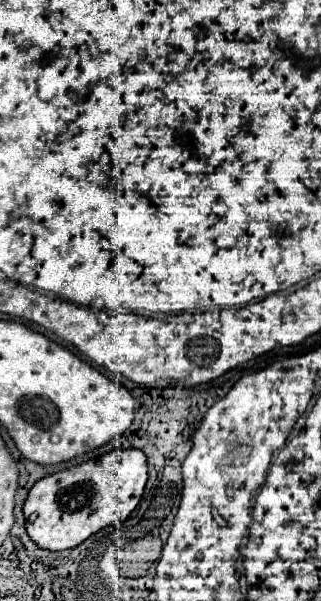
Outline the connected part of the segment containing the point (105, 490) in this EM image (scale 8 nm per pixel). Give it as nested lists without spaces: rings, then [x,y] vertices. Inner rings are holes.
[[[112,450],[102,458],[38,480],[24,502],[28,536],[44,550],[68,550],[98,530],[124,522],[142,500],[148,466],[142,450]]]

